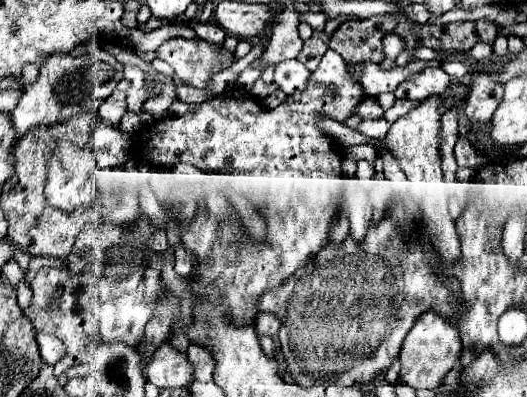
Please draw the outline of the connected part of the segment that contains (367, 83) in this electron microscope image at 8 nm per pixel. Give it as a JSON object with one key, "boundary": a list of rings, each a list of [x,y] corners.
{"boundary":[[[414,59],[412,63],[404,65],[404,67],[394,67],[392,71],[382,71],[376,63],[372,61],[364,61],[364,71],[362,71],[362,89],[366,95],[380,95],[380,93],[386,93],[386,91],[394,91],[400,81],[406,81],[410,79],[412,75],[420,73],[422,69],[426,69],[428,65],[440,65],[440,61],[418,61]]]}

